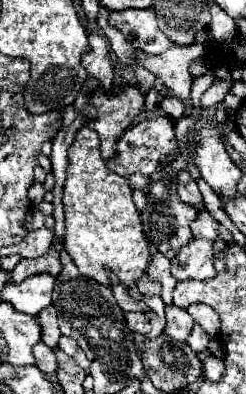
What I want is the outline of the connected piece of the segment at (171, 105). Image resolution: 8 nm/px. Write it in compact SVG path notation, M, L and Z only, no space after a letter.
M165 97L159 105L173 119L179 119L179 117L185 115L185 103L181 99L177 99L177 97Z

